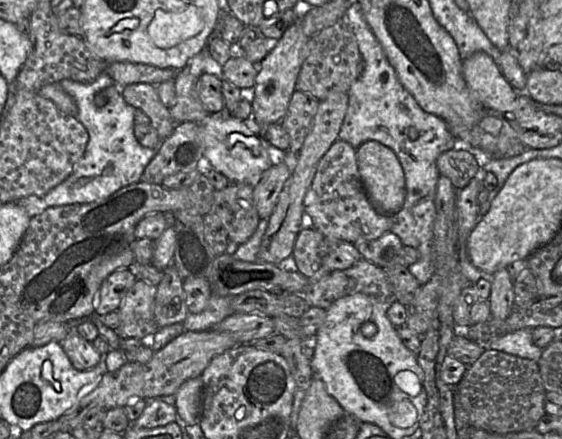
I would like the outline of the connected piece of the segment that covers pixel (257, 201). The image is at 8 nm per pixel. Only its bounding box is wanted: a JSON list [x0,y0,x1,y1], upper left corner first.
[253,151,297,219]

